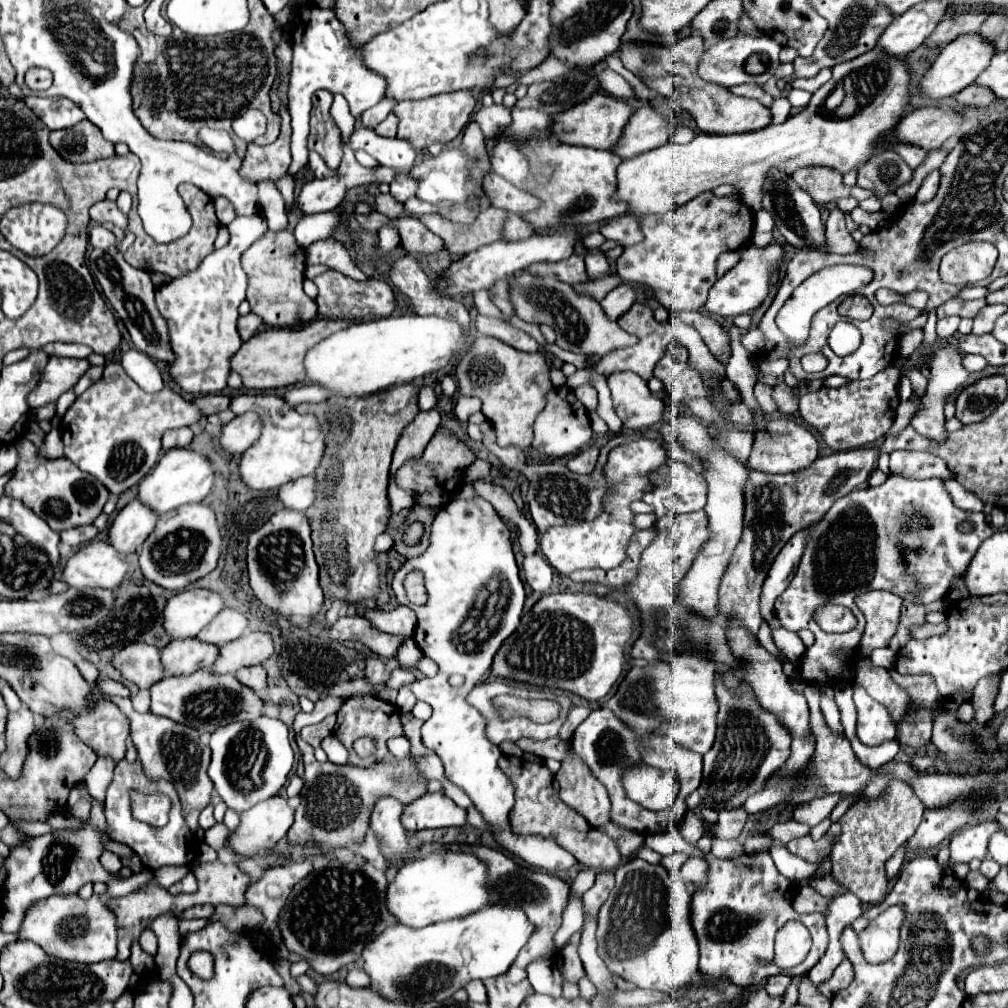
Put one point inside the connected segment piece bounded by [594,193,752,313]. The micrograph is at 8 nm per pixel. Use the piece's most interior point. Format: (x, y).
(677, 258)

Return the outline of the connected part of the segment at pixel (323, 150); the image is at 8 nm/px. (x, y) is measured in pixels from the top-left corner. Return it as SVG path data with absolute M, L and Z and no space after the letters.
M322 89L317 91L314 96L312 97L312 121L310 121L308 149L318 151L330 169L338 169L338 165L342 161L342 147L338 145L340 129L330 115L333 95Z

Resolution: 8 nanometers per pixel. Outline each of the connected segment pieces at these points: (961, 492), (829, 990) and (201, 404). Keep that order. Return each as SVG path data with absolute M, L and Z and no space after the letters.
M944 479L944 485L946 485L946 491L950 493L954 505L958 505L958 509L964 509L964 511L982 511L984 505L978 497L974 497L974 493L968 493L966 489L962 489L962 485L958 485L958 481L952 481L952 479Z
M844 959L844 961L836 967L834 975L830 977L830 981L826 981L826 985L822 985L820 993L826 995L826 997L834 997L834 993L838 993L840 989L844 989L846 985L852 983L852 975L854 975L852 963L850 963L848 959Z
M202 395L202 397L192 399L192 403L202 411L204 417L208 417L212 413L218 413L218 411L228 409L230 397L226 397L226 395Z

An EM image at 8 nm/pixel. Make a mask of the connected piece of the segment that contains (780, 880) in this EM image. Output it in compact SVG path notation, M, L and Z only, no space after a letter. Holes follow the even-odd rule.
M762 851L762 853L752 855L752 863L746 861L744 857L742 859L722 861L718 857L714 857L714 855L708 855L706 861L710 865L706 891L704 889L696 889L694 895L692 895L692 925L694 925L694 931L696 931L698 943L700 943L700 971L710 975L710 977L728 977L732 983L736 983L740 987L758 985L758 983L766 981L770 975L786 973L786 975L794 977L794 975L810 971L816 965L816 961L824 955L826 945L828 945L828 933L826 933L824 917L820 913L802 915L802 913L794 911L792 901L794 901L794 895L796 895L794 893L796 891L796 883L778 873L770 853ZM790 919L796 919L796 921L806 925L806 929L812 935L812 949L810 949L808 957L800 965L790 967L790 969L780 969L778 965L774 965L774 935ZM758 959L768 961L768 965L756 965Z

